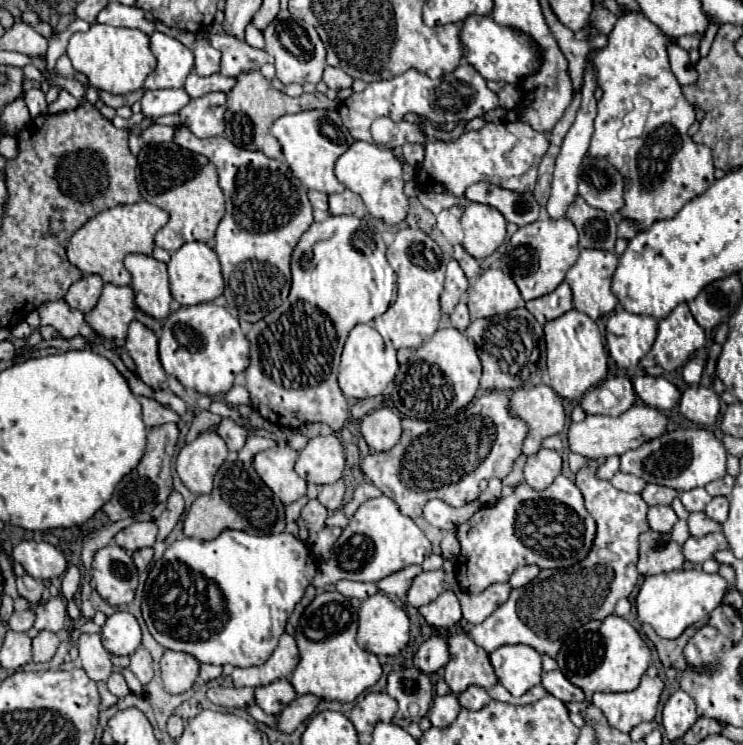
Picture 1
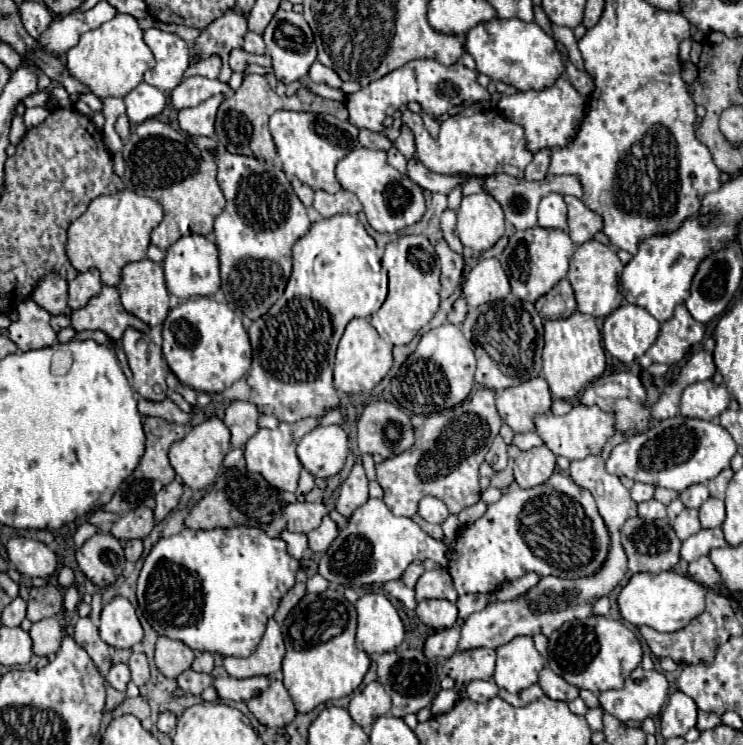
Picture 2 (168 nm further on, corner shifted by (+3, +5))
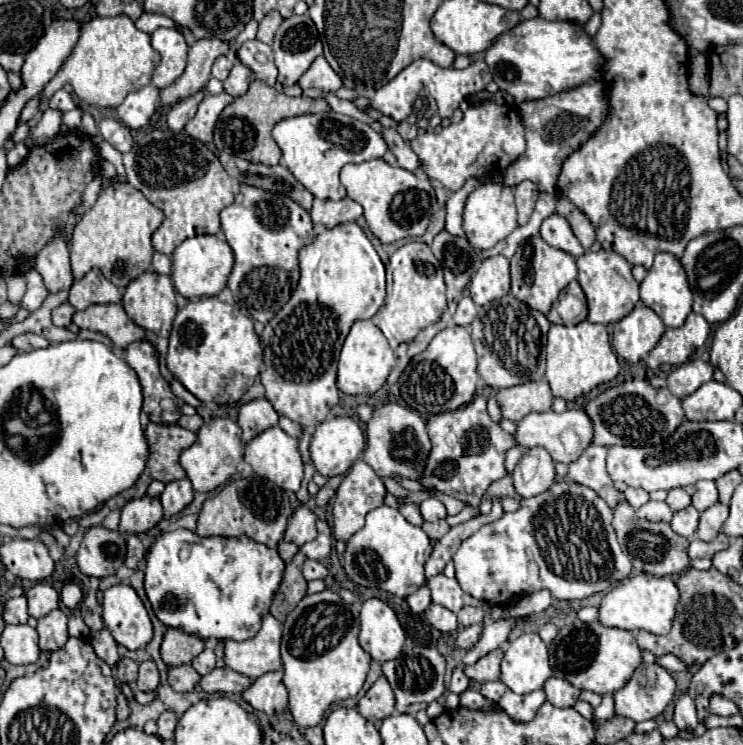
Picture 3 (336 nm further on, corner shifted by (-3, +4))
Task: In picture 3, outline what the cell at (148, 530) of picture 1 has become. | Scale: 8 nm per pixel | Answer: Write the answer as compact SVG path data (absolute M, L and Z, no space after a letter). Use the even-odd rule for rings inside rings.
M144 495L142 499L130 499L122 509L120 533L144 533L162 519L162 505L158 497Z

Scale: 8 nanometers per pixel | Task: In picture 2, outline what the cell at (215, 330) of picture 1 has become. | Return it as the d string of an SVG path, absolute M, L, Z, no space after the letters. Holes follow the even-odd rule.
M212 298L186 300L170 310L162 328L162 354L182 384L202 392L222 392L248 374L252 348L242 320Z

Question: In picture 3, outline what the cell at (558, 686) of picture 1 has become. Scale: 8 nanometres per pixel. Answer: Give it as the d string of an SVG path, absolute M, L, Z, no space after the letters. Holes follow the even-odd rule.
M550 677L544 685L544 693L546 693L548 701L556 707L574 707L574 703L578 701L580 689L576 689L574 685L570 685L564 679Z

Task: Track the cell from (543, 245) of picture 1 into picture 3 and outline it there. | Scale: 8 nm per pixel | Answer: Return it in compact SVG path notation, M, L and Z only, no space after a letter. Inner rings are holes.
M540 235L522 241L510 259L510 275L512 275L512 293L518 301L526 303L528 307L534 307L536 311L542 311L544 315L550 311L554 299L558 293L576 279L576 261L572 255L550 247Z

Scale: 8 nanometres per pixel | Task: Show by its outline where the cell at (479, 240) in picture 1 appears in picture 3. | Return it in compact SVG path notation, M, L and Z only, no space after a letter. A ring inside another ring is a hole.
M484 183L480 187L476 187L466 201L464 207L464 233L468 237L468 243L478 249L490 249L494 247L498 241L502 241L504 237L508 237L516 227L516 207L514 207L514 191L506 185L500 183Z

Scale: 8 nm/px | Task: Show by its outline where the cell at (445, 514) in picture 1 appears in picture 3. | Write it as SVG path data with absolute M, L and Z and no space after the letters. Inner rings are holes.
M428 497L420 503L420 513L424 521L438 521L446 517L446 507L436 497Z

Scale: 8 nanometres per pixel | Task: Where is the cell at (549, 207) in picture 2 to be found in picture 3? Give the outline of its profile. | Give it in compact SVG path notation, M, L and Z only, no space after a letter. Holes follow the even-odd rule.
M550 215L544 223L542 223L542 229L540 229L540 235L542 239L550 245L550 247L558 247L566 253L570 253L574 259L582 257L584 255L584 247L578 243L578 239L574 237L570 225L566 223L564 217L560 215Z

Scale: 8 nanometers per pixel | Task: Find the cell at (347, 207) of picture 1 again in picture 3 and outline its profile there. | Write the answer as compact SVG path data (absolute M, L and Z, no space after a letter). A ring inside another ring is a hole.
M344 197L340 201L330 201L330 199L314 199L312 209L310 209L310 217L314 223L322 223L324 227L332 229L340 223L348 223L348 221L356 221L362 215L362 207L352 201L350 197Z

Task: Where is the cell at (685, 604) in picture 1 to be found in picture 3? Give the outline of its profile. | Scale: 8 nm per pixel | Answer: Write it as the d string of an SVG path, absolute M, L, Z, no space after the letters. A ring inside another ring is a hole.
M640 573L630 577L626 583L610 589L600 605L598 605L598 623L604 627L618 627L618 629L644 629L654 635L670 633L672 619L676 615L678 603L678 587L670 577L654 577L648 573Z

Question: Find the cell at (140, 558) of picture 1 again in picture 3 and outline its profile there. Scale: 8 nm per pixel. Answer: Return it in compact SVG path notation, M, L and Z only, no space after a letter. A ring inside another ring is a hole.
M130 535L130 537L128 537L128 551L126 551L126 561L124 561L124 565L126 565L128 569L136 569L138 563L144 559L144 555L146 555L146 549L144 549L142 541L140 541L136 535Z

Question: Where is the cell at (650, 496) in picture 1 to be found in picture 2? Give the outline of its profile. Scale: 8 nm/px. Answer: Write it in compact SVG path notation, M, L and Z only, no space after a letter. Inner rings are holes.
M636 482L636 484L632 486L632 490L630 490L634 502L652 500L652 498L654 498L654 492L656 492L656 488L654 488L652 484L642 484L642 482Z

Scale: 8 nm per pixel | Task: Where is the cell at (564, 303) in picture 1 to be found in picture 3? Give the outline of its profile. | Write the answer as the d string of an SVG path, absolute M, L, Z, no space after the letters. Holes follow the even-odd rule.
M572 281L558 297L558 313L564 323L580 323L588 317L588 307L586 307L586 295L582 287Z

